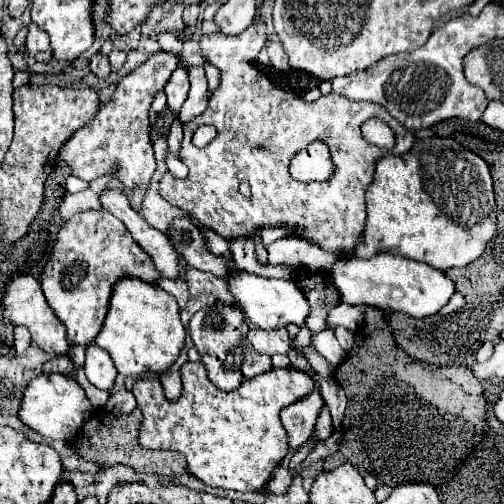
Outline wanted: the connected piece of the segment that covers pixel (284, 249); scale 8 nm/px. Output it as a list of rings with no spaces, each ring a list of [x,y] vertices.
[[[293,237],[277,239],[275,243],[267,245],[269,263],[271,265],[289,265],[295,269],[309,269],[309,271],[331,271],[337,257],[315,247],[307,241],[297,241]]]

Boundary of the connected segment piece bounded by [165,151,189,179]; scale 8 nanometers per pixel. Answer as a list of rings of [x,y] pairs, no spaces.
[[[167,151],[165,155],[165,162],[170,173],[179,179],[185,179],[188,175],[188,168],[182,163],[180,159],[175,157],[171,151]]]

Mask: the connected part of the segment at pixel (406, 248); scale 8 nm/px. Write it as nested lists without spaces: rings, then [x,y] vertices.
[[[449,137],[417,139],[405,155],[387,155],[375,167],[371,189],[367,189],[367,221],[363,241],[355,257],[371,259],[379,253],[401,255],[429,263],[437,269],[465,267],[485,253],[487,243],[497,233],[497,205],[493,195],[491,167],[483,157],[471,153],[461,143]]]

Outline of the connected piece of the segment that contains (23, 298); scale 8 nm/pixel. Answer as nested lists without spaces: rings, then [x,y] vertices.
[[[21,275],[21,277],[11,281],[11,285],[9,285],[7,293],[5,293],[5,299],[3,299],[3,319],[13,323],[15,327],[19,327],[19,325],[27,327],[29,333],[31,333],[31,341],[35,345],[39,345],[45,353],[65,355],[69,351],[69,341],[65,337],[63,323],[55,317],[53,309],[47,305],[39,281],[35,277],[31,277],[31,275]]]

